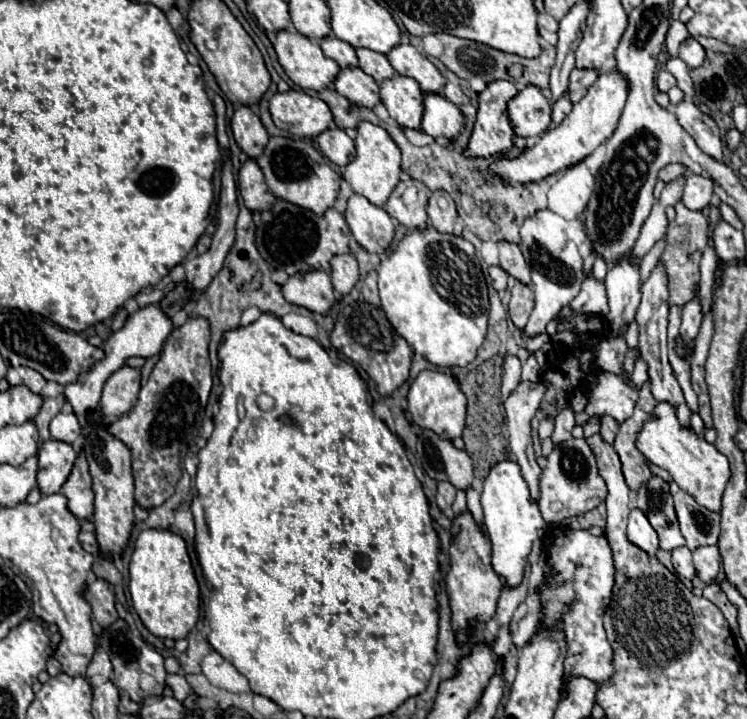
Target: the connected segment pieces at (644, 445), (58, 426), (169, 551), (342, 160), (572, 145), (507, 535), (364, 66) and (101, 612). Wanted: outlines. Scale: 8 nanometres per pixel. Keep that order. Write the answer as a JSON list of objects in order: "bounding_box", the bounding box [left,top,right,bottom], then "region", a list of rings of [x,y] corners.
[{"bounding_box":[637,404,731,512],"region":[[[669,404],[655,406],[655,420],[647,422],[637,436],[637,448],[647,456],[649,462],[667,470],[677,486],[689,492],[701,506],[711,512],[721,512],[721,496],[731,478],[729,460],[709,442],[697,438],[691,428],[683,428]]]},{"bounding_box":[51,414,81,444],"region":[[[57,414],[53,420],[51,420],[51,436],[55,440],[61,440],[61,442],[67,442],[67,444],[75,444],[81,436],[81,426],[77,422],[77,416],[75,414]]]},{"bounding_box":[131,530,199,638],"region":[[[143,530],[131,558],[131,598],[141,622],[159,638],[185,638],[199,620],[199,586],[185,540],[171,530]]]},{"bounding_box":[317,128,355,166],"region":[[[339,128],[327,130],[317,138],[321,152],[337,166],[347,166],[355,156],[355,142]]]},{"bounding_box":[489,72,629,184],"region":[[[603,72],[589,92],[573,106],[573,110],[565,116],[565,120],[555,126],[553,130],[547,130],[539,142],[533,146],[527,146],[517,158],[497,158],[489,164],[489,174],[493,178],[505,180],[507,184],[531,184],[537,180],[543,180],[555,172],[567,170],[569,166],[581,162],[583,158],[591,156],[615,130],[619,116],[625,108],[625,100],[629,94],[629,84],[625,84],[625,78],[613,72]]]},{"bounding_box":[481,460,545,588],"region":[[[505,460],[491,468],[489,476],[483,482],[481,506],[485,512],[485,530],[491,540],[491,566],[505,580],[505,586],[517,588],[523,580],[523,572],[529,560],[531,544],[545,534],[545,520],[533,498],[529,496],[529,488],[517,468],[517,462]]]},{"bounding_box":[357,48,397,84],"region":[[[359,48],[357,58],[359,58],[359,68],[363,72],[369,72],[369,76],[373,76],[373,80],[377,80],[377,84],[381,84],[387,78],[397,76],[397,72],[393,70],[393,66],[389,64],[385,54],[379,54],[379,52],[373,52],[367,48]]]},{"bounding_box":[85,580,119,628],"region":[[[105,580],[91,582],[91,586],[85,590],[85,598],[93,608],[93,620],[99,626],[109,628],[111,624],[117,622],[119,614],[115,608],[115,596],[113,596],[113,592]]]}]

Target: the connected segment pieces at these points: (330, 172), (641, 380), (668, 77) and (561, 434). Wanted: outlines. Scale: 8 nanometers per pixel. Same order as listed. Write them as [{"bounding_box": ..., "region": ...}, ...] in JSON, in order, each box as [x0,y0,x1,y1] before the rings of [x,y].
[{"bounding_box":[257,136,339,216],"region":[[[273,136],[265,146],[265,152],[257,158],[257,164],[265,174],[269,190],[277,198],[313,210],[317,216],[323,216],[339,196],[339,174],[329,166],[323,154],[317,152],[317,148],[309,140]]]},{"bounding_box":[633,358,649,388],"region":[[[639,358],[637,362],[635,362],[635,370],[633,370],[633,382],[637,384],[637,388],[641,388],[641,384],[645,384],[645,380],[649,378],[649,374],[647,374],[647,364]]]},{"bounding_box":[657,70,677,92],"region":[[[659,70],[659,74],[657,74],[657,86],[659,86],[659,90],[667,92],[667,90],[673,88],[675,84],[677,84],[677,80],[675,80],[673,74],[669,74],[667,70]]]},{"bounding_box":[551,408,575,448],"region":[[[565,408],[565,410],[555,418],[555,432],[553,432],[553,436],[551,436],[555,448],[557,448],[561,442],[565,442],[565,440],[571,438],[573,426],[575,426],[573,410],[571,410],[571,408]]]}]

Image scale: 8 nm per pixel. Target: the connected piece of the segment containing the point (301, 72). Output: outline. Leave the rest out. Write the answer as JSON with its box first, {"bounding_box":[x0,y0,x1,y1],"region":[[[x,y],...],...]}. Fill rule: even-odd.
{"bounding_box":[275,30,339,92],"region":[[[281,30],[277,34],[275,52],[287,76],[303,90],[321,92],[339,74],[339,64],[327,58],[319,44],[295,30]]]}

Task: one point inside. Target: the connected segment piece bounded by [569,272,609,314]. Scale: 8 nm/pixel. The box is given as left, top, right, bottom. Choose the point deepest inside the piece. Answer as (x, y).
(592, 298)

